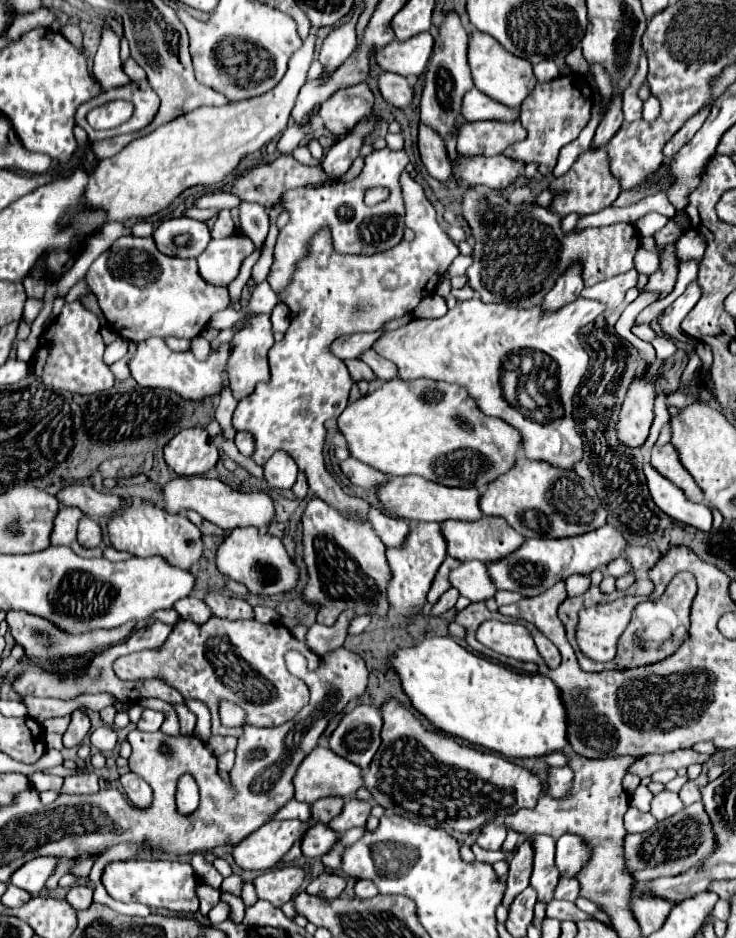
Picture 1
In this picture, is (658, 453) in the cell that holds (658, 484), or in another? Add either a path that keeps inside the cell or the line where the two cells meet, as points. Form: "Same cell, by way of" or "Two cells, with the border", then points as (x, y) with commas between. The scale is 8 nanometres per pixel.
Two cells, with the border (648, 458), (655, 467), (655, 470), (661, 472), (674, 485), (677, 485), (690, 501), (694, 503), (705, 502)

